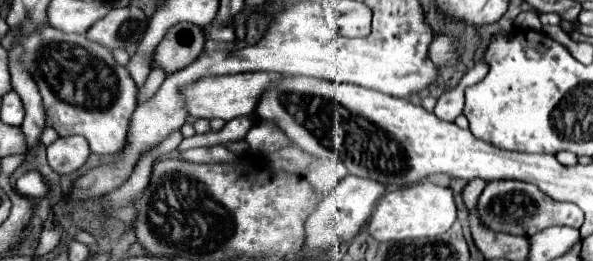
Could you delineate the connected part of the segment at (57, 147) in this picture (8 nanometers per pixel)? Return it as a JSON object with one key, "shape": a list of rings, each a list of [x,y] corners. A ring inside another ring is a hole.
{"shape":[[[68,136],[58,138],[46,147],[46,158],[54,172],[76,172],[90,156],[86,138]]]}

